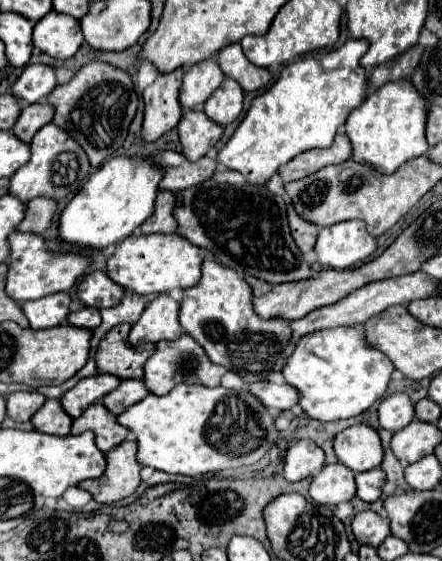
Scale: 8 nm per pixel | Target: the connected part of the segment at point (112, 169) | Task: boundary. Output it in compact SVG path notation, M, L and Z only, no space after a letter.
M109 159L89 177L83 189L63 209L59 217L59 241L73 247L107 249L129 237L153 213L161 177L163 171L149 159Z

